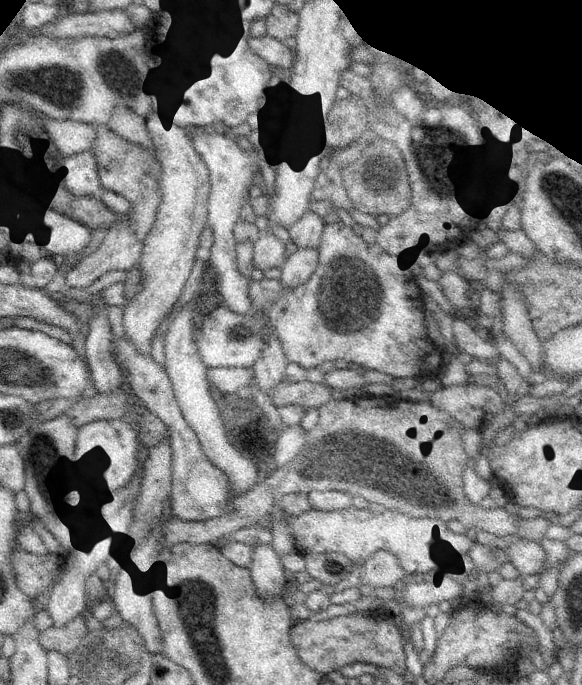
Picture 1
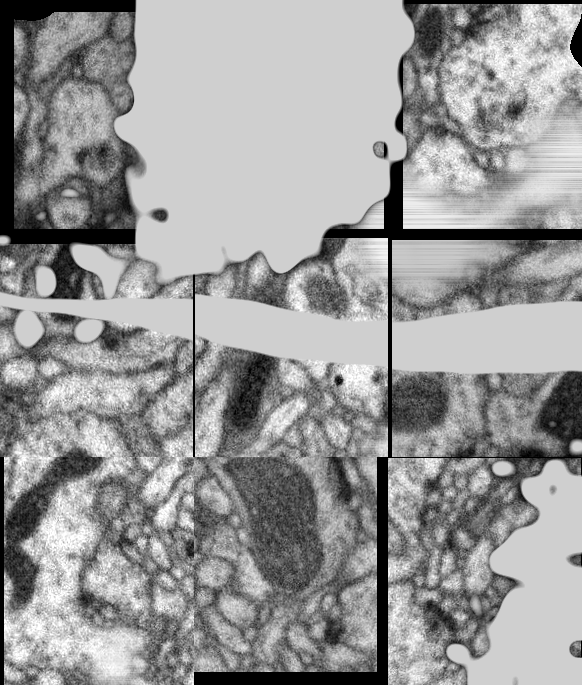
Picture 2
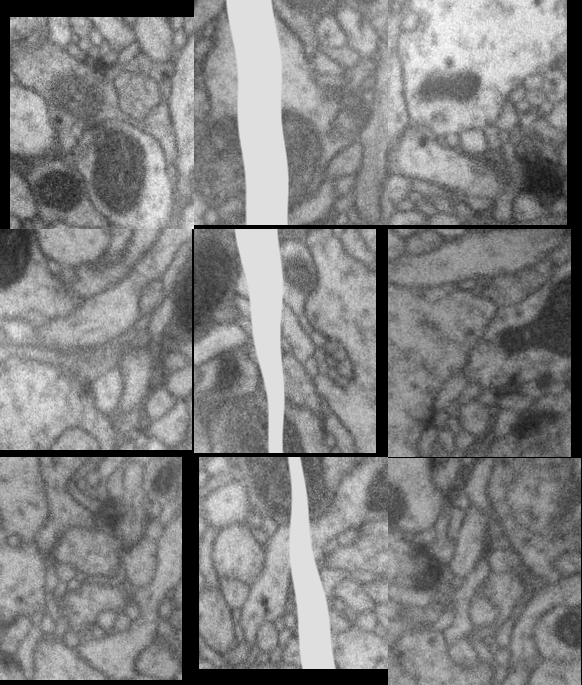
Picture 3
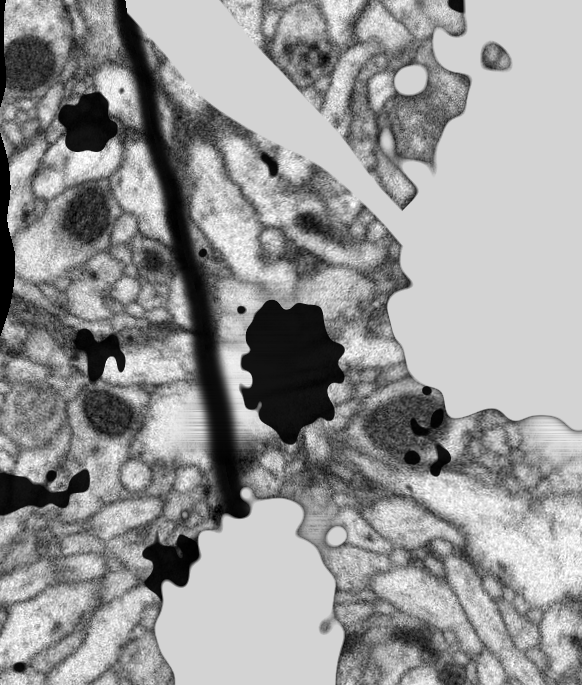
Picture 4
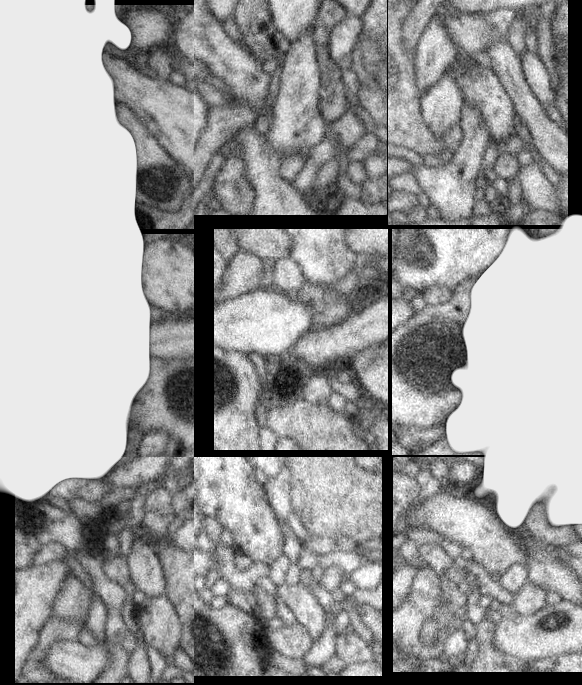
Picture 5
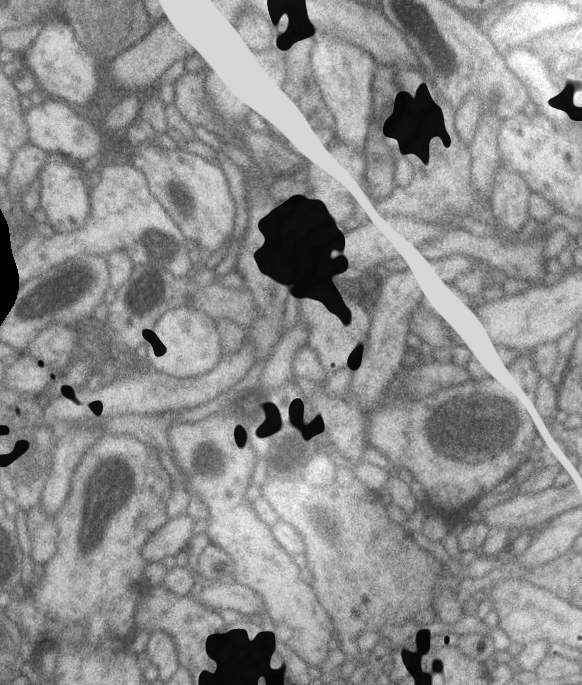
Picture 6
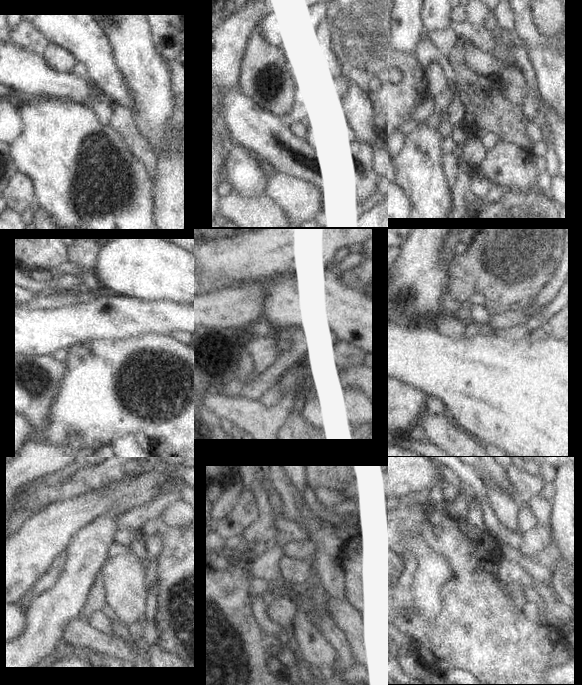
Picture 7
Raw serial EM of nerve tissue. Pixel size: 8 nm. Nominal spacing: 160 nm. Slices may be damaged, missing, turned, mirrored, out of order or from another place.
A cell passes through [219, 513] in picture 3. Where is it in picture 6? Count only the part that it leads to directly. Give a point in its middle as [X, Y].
[223, 594]

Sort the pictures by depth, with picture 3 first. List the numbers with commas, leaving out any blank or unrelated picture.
3, 2, 1, 6, 5, 4, 7

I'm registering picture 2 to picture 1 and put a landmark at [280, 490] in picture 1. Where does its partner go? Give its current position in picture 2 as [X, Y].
[207, 460]

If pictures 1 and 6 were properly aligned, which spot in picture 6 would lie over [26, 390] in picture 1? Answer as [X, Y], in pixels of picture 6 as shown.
[179, 233]

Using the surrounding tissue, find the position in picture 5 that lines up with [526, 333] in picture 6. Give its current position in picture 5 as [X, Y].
[475, 258]

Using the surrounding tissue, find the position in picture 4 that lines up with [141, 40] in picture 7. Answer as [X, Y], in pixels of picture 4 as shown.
[208, 117]

